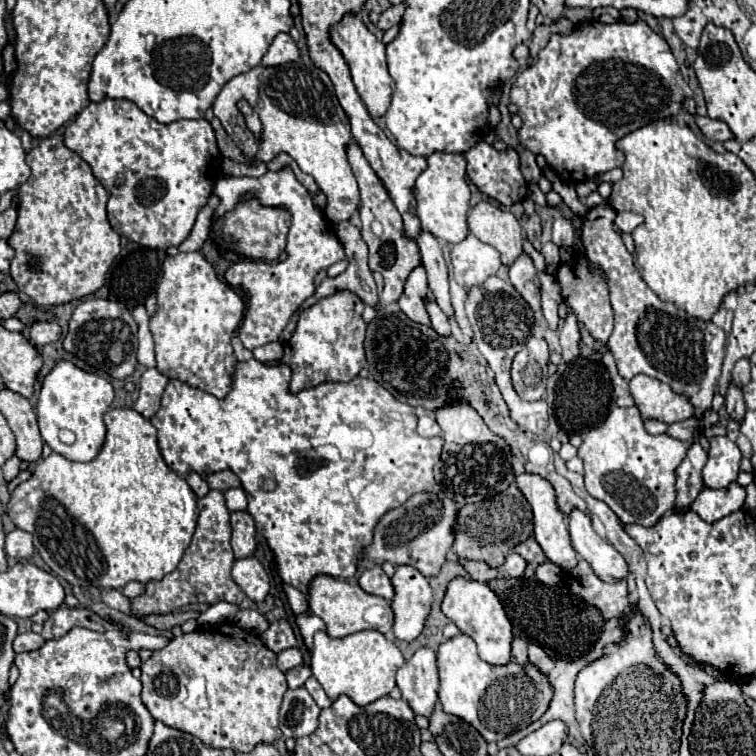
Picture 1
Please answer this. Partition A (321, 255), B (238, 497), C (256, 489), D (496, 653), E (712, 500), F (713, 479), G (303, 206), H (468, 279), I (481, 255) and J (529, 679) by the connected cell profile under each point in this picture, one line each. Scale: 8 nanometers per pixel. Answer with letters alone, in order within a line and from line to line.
A G
B
C
D
E
F
H I
J

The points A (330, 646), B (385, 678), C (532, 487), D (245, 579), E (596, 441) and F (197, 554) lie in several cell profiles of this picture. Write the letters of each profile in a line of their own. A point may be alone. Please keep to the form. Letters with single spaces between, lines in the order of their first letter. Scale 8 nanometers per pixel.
A B
C
D
E
F

